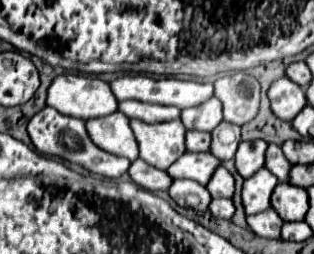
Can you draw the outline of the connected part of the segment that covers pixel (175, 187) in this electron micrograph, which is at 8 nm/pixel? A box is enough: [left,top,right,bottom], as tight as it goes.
[168,179,212,211]

